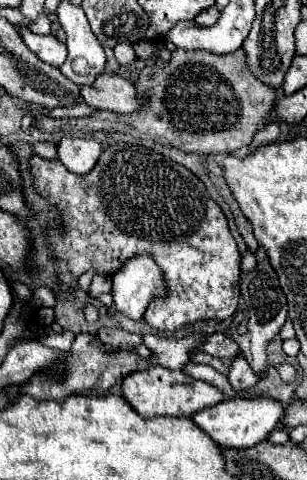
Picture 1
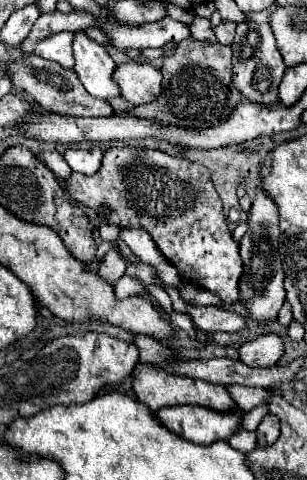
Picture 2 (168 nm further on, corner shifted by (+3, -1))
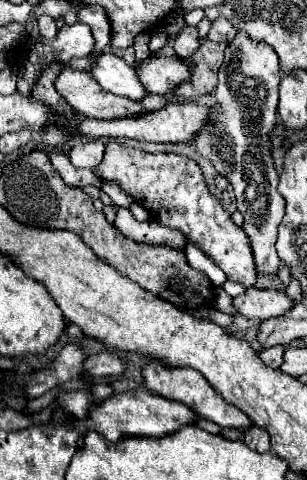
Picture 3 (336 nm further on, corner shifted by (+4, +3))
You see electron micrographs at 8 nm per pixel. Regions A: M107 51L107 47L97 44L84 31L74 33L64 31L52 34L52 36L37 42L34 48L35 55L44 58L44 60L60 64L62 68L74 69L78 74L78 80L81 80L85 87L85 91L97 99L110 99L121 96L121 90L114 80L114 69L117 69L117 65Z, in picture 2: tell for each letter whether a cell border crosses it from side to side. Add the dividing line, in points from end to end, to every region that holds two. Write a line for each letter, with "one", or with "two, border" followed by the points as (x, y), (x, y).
A: two, border (74, 33), (71, 44), (74, 68)

